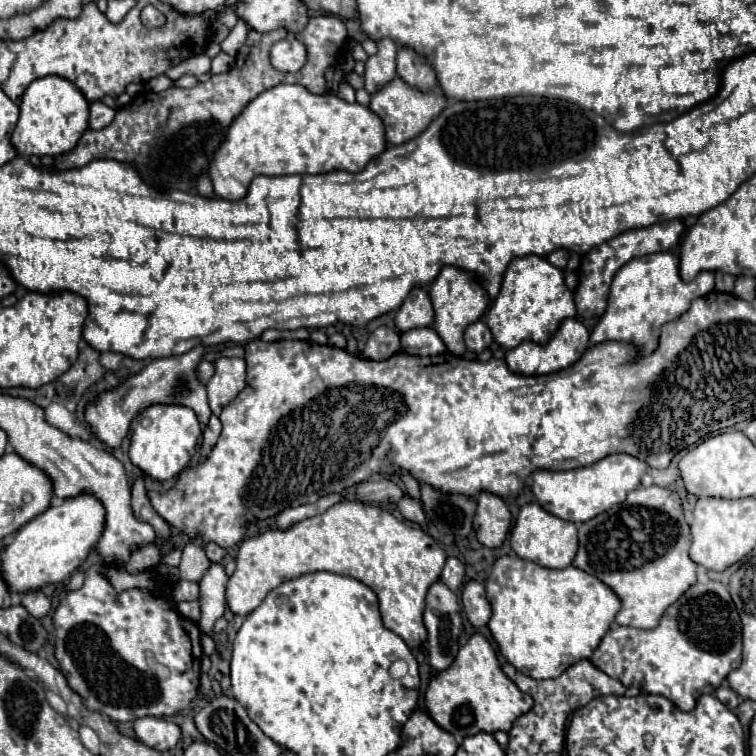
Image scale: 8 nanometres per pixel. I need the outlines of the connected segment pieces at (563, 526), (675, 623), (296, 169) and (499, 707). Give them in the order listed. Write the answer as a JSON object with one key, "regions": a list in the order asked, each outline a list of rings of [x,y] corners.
{"regions":[[[[532,502],[520,510],[518,520],[510,534],[510,544],[512,544],[512,550],[520,558],[532,560],[546,568],[566,568],[572,564],[572,560],[578,552],[578,534],[576,534],[576,526],[572,522],[566,522],[566,520],[554,516],[554,514],[546,512],[538,502]]],[[[714,580],[706,584],[696,582],[690,590],[686,590],[682,598],[664,612],[660,624],[654,630],[612,626],[590,658],[590,662],[596,664],[596,668],[600,668],[612,678],[618,678],[624,686],[630,686],[632,684],[630,676],[636,676],[644,692],[666,696],[680,710],[686,710],[686,712],[696,706],[696,700],[702,694],[714,694],[716,688],[722,684],[722,680],[734,668],[740,666],[740,660],[742,660],[742,624],[738,618],[738,610],[730,598],[728,586]]],[[[278,84],[250,100],[232,120],[224,144],[208,164],[208,176],[216,196],[240,200],[254,176],[322,174],[338,168],[360,172],[384,148],[382,120],[370,108],[348,104],[332,94],[312,94],[298,84]]],[[[474,634],[468,644],[460,648],[452,666],[444,672],[438,672],[430,680],[428,690],[424,694],[424,702],[432,720],[440,728],[456,734],[458,740],[464,738],[458,736],[458,732],[466,732],[470,736],[478,732],[508,732],[514,720],[530,712],[534,704],[532,698],[520,692],[520,688],[502,672],[492,644],[482,634]]]]}

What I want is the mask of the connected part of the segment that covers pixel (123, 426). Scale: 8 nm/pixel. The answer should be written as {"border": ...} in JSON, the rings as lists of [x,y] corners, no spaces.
{"border":[[[196,346],[190,352],[180,354],[180,356],[152,360],[142,372],[126,378],[120,386],[98,394],[92,402],[86,404],[86,410],[84,410],[84,418],[90,424],[92,434],[98,440],[102,440],[106,446],[120,448],[134,416],[138,416],[144,408],[154,406],[154,404],[186,406],[196,412],[200,424],[208,424],[208,418],[212,412],[210,412],[210,406],[206,400],[206,386],[196,376],[196,364],[202,360],[202,354],[204,354],[204,348]]]}

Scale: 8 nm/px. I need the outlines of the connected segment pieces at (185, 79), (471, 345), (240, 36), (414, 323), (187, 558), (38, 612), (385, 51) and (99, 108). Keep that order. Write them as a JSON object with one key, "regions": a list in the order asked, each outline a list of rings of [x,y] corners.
{"regions":[[[[184,74],[182,78],[174,80],[174,86],[180,86],[180,88],[192,88],[192,84],[198,84],[198,82],[206,82],[210,78],[210,74],[202,74],[202,76],[192,76],[192,74]]],[[[478,320],[478,322],[470,324],[464,332],[464,344],[470,352],[476,352],[476,354],[486,350],[492,344],[492,334],[490,334],[490,328],[486,326],[486,322]]],[[[238,20],[238,24],[234,26],[234,30],[228,34],[228,38],[220,44],[222,46],[222,52],[230,54],[230,56],[236,56],[238,48],[244,44],[246,40],[246,34],[248,34],[248,26],[244,20]]],[[[414,288],[396,314],[396,328],[400,332],[406,332],[430,326],[432,322],[434,322],[434,310],[428,292],[424,288]]],[[[194,538],[188,542],[188,546],[182,550],[182,562],[180,562],[180,578],[184,580],[192,580],[192,582],[200,582],[204,572],[208,570],[208,556],[202,550],[202,542],[200,538]]],[[[40,590],[22,594],[22,596],[20,596],[20,604],[22,604],[24,608],[28,608],[28,612],[30,612],[32,616],[36,616],[36,618],[44,618],[44,616],[50,612],[50,608],[52,608],[50,600],[48,600]]],[[[390,38],[378,42],[378,52],[366,60],[366,90],[370,94],[378,92],[396,76],[396,44]]],[[[92,102],[90,104],[90,118],[88,118],[88,124],[92,130],[100,130],[104,126],[108,126],[112,120],[114,120],[114,108],[108,108],[104,106],[102,102]]]]}

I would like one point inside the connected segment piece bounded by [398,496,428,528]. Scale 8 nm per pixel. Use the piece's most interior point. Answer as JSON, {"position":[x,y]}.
{"position":[412,511]}

